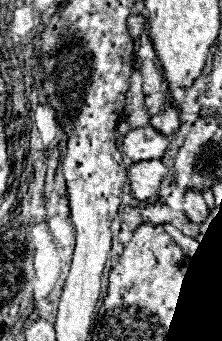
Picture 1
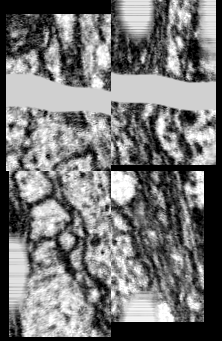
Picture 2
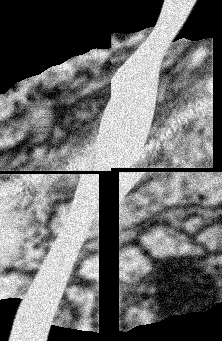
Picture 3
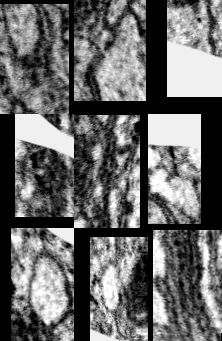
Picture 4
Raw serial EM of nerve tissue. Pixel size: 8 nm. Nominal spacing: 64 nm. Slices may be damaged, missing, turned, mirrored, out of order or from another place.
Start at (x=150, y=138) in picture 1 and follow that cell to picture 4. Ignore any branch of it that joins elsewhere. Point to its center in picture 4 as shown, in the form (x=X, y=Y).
(x=69, y=336)

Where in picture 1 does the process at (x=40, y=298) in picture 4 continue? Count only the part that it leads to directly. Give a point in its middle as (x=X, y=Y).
(x=144, y=175)

